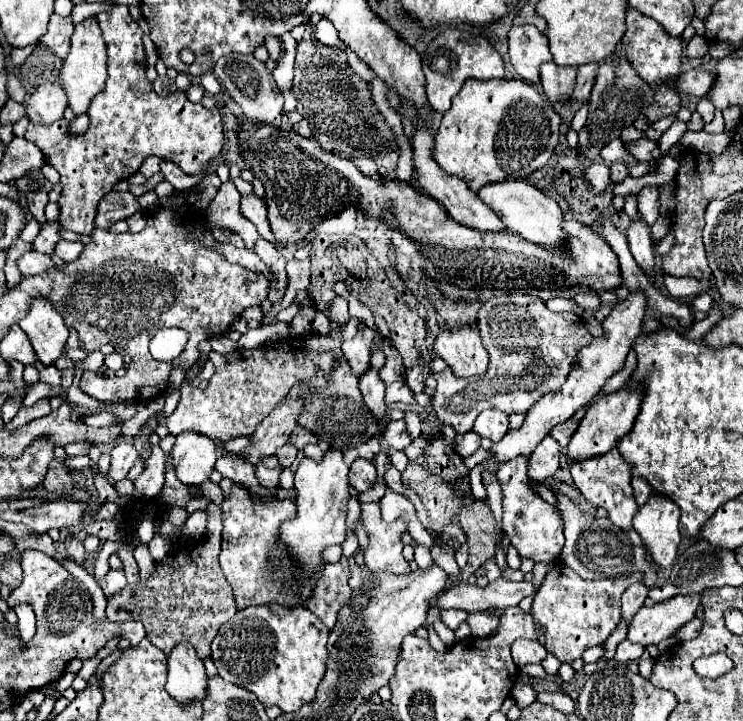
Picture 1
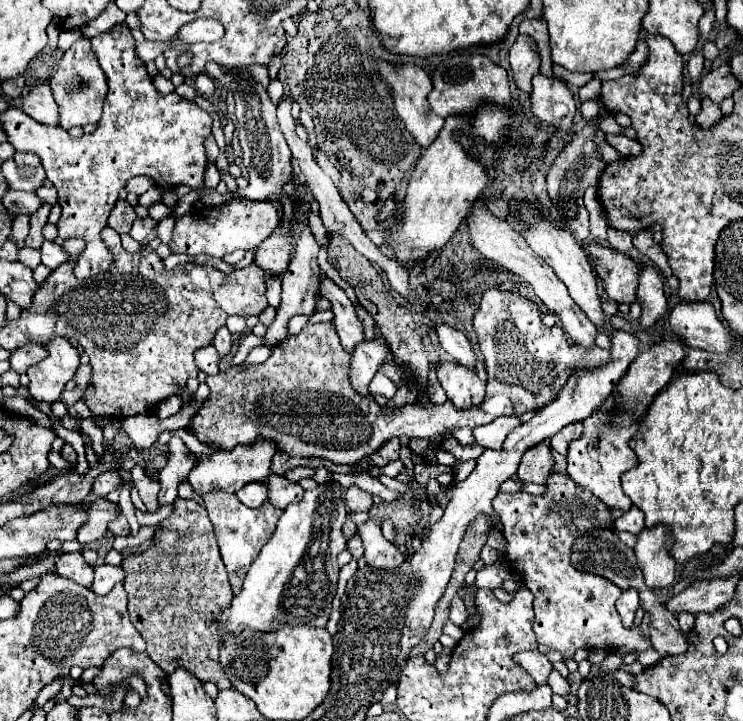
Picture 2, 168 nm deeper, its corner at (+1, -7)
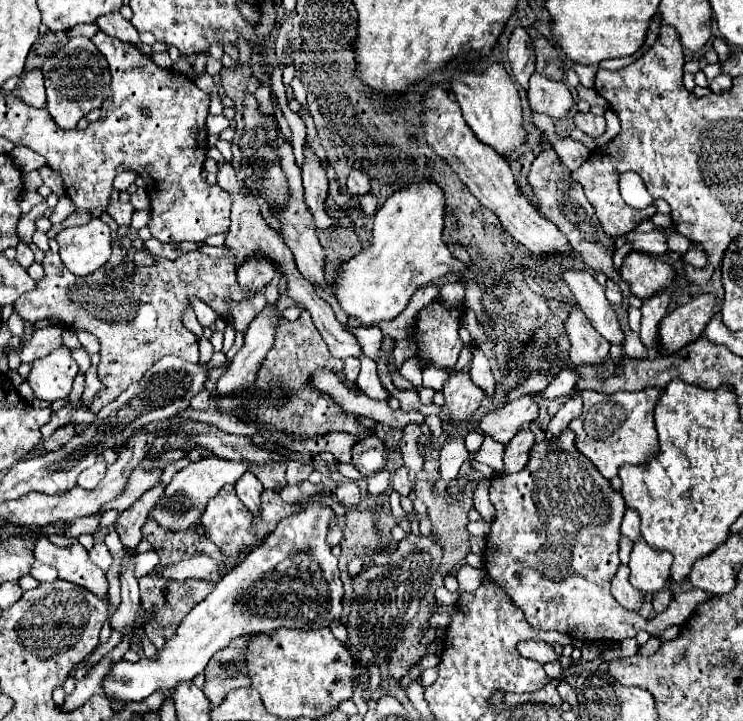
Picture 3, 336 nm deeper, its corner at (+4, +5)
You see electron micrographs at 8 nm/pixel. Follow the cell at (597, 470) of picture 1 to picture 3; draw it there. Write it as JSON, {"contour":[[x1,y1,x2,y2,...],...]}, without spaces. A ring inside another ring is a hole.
{"contour":[[643,388,639,392,593,392,583,390,583,412,575,418,569,428,577,434,575,444,583,456,587,456,605,478,617,476,619,468,625,464,639,465,647,462,659,452,657,430,653,424,655,404,663,390,659,388]]}

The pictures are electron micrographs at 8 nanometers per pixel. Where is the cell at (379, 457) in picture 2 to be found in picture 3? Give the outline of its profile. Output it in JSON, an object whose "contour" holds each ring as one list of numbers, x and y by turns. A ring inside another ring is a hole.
{"contour":[[377,436,359,440,351,450,351,464,363,474,371,476,387,464,387,450]]}

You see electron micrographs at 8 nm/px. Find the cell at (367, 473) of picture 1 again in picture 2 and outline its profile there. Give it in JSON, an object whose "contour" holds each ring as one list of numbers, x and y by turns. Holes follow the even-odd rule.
{"contour":[[350,486,344,494,344,500,346,500,346,506,352,510,352,512,362,512,362,510,370,510,372,508,372,494,358,488,358,486]]}

